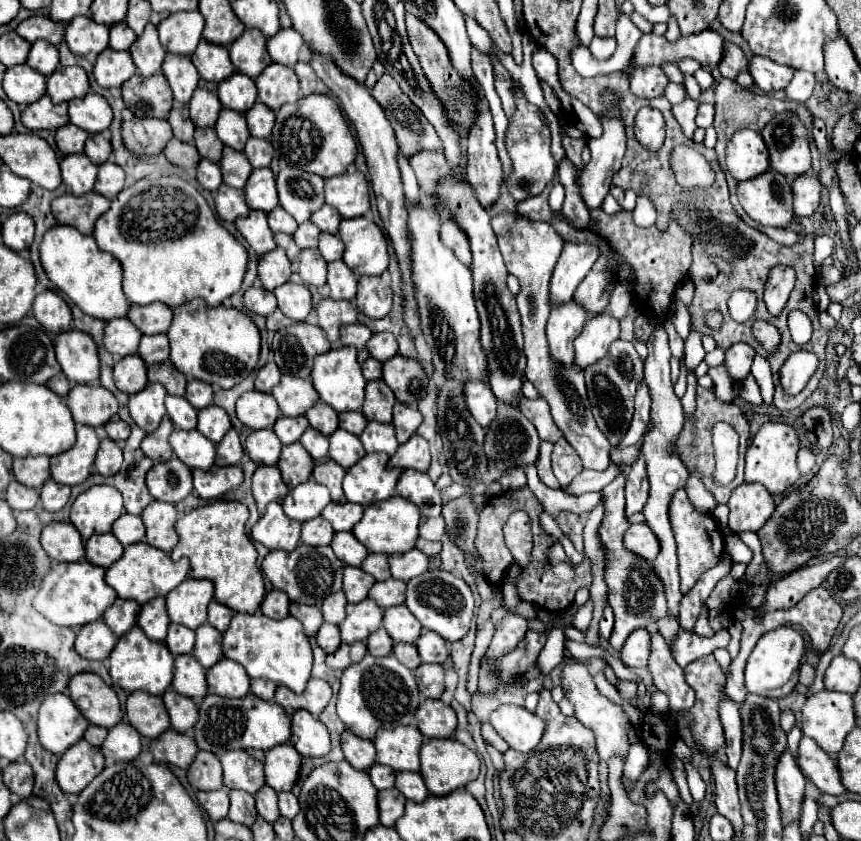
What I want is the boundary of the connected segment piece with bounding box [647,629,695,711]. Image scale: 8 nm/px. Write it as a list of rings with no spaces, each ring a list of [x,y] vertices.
[[[651,631],[651,655],[649,655],[649,671],[653,675],[653,683],[659,691],[669,695],[669,703],[675,711],[689,709],[695,703],[695,691],[685,683],[683,669],[671,659],[671,651],[659,631]]]

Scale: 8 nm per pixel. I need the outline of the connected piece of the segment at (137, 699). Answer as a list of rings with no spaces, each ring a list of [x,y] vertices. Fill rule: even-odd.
[[[143,691],[131,693],[127,697],[127,707],[125,707],[127,719],[129,723],[143,735],[149,739],[159,737],[163,731],[169,729],[169,719],[167,719],[167,711],[163,707],[163,699],[161,697],[153,697],[147,695]]]

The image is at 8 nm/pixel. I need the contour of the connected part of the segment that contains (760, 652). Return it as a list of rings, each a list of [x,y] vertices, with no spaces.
[[[779,627],[765,633],[753,647],[745,665],[745,687],[749,693],[779,699],[789,695],[797,685],[797,671],[805,655],[803,637],[793,627]]]

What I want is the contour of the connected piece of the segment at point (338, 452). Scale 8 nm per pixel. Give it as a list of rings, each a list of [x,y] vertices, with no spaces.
[[[337,429],[329,437],[329,457],[333,461],[337,461],[341,467],[349,469],[363,455],[365,455],[365,449],[363,449],[363,445],[361,445],[357,435],[351,435],[351,433],[343,431],[343,429]]]

